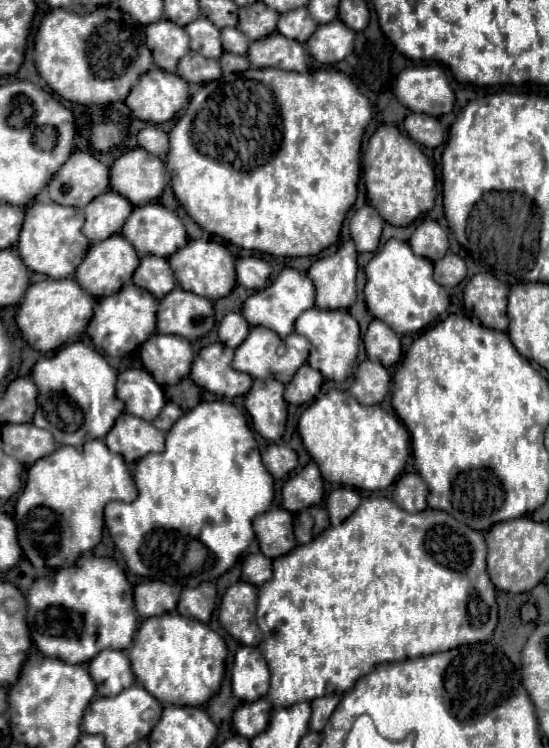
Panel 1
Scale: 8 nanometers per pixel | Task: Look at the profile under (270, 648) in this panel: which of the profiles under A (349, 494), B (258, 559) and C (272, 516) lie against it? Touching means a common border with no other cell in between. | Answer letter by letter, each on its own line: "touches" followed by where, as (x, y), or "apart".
A: touches (351, 514)
B: touches (269, 577)
C: touches (286, 552)

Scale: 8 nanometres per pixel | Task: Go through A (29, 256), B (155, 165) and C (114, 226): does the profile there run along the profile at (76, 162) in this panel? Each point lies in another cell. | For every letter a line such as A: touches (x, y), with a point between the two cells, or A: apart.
A: touches (62, 204)
B: touches (108, 177)
C: touches (95, 197)

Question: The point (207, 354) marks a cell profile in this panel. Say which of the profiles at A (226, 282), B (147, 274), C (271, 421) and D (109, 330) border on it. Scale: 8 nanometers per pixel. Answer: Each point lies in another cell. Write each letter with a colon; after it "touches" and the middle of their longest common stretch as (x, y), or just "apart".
A: apart
B: apart
C: touches (250, 388)
D: apart

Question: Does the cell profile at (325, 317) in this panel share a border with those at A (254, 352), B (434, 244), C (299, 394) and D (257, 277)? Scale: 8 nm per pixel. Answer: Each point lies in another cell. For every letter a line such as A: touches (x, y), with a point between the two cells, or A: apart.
A: touches (308, 343)
B: apart
C: touches (316, 369)
D: apart

